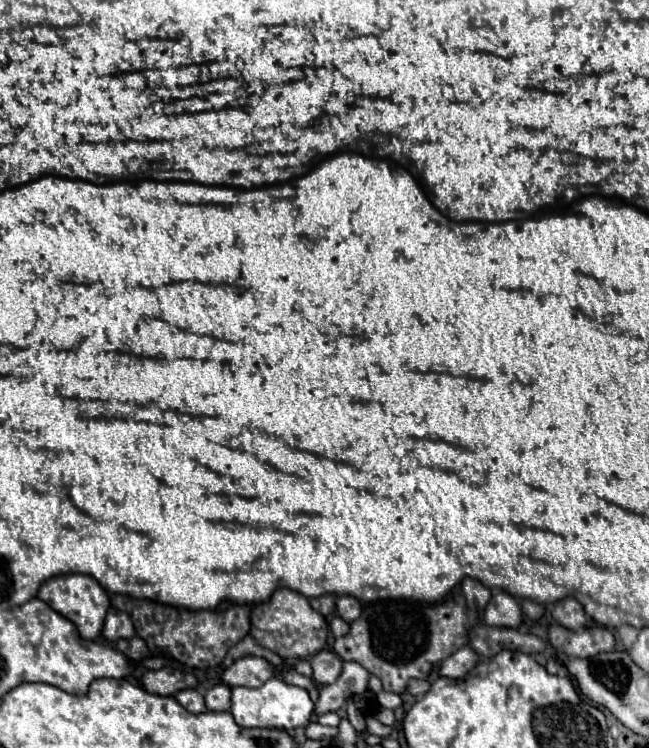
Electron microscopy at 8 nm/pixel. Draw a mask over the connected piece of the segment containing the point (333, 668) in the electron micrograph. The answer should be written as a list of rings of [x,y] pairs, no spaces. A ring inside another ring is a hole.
[[[321,650],[321,652],[317,652],[313,656],[311,666],[313,666],[313,680],[317,684],[325,686],[325,684],[333,684],[339,678],[343,662],[341,662],[341,658],[335,652]]]

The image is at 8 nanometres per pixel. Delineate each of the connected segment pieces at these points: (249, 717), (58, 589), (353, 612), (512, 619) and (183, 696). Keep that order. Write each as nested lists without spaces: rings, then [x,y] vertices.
[[[269,678],[259,688],[231,688],[231,714],[241,728],[299,728],[311,722],[313,708],[307,690],[279,678]]]
[[[65,574],[65,576],[55,576],[51,580],[47,580],[41,588],[39,588],[39,594],[37,594],[41,600],[47,600],[49,606],[59,612],[61,616],[65,616],[67,620],[71,620],[79,634],[85,638],[85,640],[95,640],[99,634],[101,634],[101,628],[103,628],[103,622],[105,622],[105,614],[111,606],[109,602],[109,596],[105,592],[105,588],[93,578],[93,576],[87,576],[87,574]]]
[[[339,596],[337,598],[337,614],[345,620],[345,622],[353,622],[359,614],[361,614],[361,604],[357,598],[353,596]]]
[[[497,592],[489,604],[485,606],[483,614],[485,624],[489,626],[507,626],[517,628],[521,624],[521,608],[517,600],[507,592]]]
[[[187,688],[187,690],[181,690],[175,694],[175,700],[185,708],[189,710],[191,714],[201,714],[205,712],[205,702],[203,702],[203,696],[195,690],[195,688]]]

